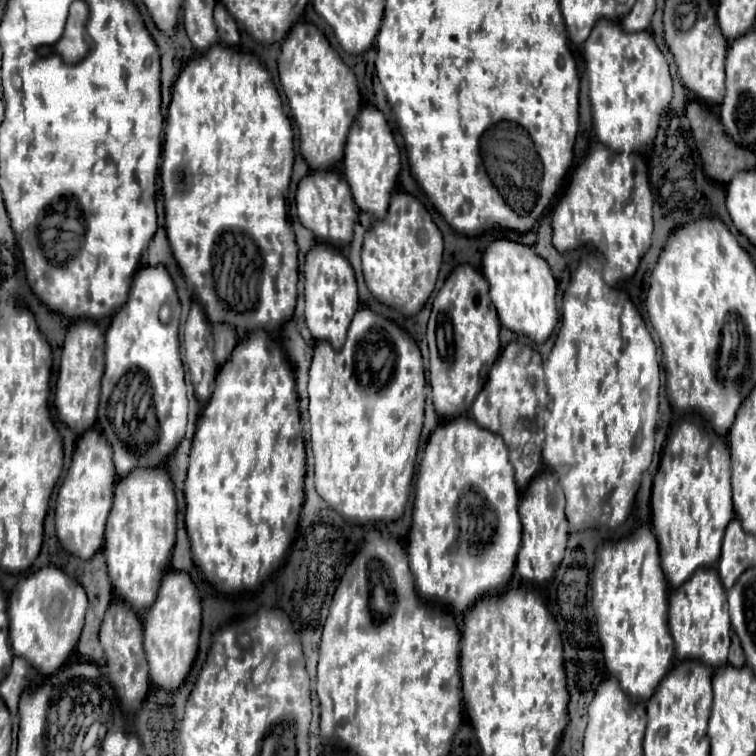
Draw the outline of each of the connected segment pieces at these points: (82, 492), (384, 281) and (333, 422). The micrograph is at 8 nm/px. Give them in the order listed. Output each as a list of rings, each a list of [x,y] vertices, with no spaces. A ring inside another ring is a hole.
[[[90,429],[78,439],[72,465],[56,497],[56,533],[62,547],[80,559],[90,559],[104,545],[104,525],[114,495],[114,461],[110,461],[110,445],[100,429]]]
[[[396,189],[390,197],[386,217],[372,221],[364,235],[362,269],[370,293],[404,315],[416,315],[436,285],[442,249],[442,233],[426,207],[414,195]]]
[[[368,307],[356,311],[342,349],[332,349],[328,341],[316,343],[308,381],[316,491],[342,517],[356,523],[396,521],[402,517],[424,421],[424,385],[422,355],[412,335]],[[368,343],[374,355],[368,355]]]

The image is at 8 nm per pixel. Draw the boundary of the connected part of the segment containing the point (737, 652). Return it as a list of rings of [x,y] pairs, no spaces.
[[[732,633],[732,645],[730,645],[730,655],[728,655],[728,661],[730,661],[734,667],[742,667],[742,665],[746,663],[742,643],[740,643],[740,639],[738,639],[738,635],[736,635],[736,633]]]

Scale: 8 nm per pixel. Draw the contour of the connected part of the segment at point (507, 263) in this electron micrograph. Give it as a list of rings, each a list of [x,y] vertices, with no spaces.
[[[510,239],[492,241],[482,255],[482,273],[490,283],[490,299],[496,305],[504,327],[526,333],[536,343],[542,343],[552,335],[558,323],[558,309],[554,301],[558,283],[550,271],[550,265],[536,255],[532,247]]]

